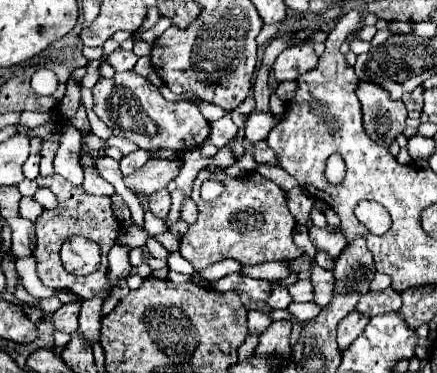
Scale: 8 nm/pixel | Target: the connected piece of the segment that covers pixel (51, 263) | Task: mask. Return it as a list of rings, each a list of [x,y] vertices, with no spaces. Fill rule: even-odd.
[[[48,176],[38,180],[40,186],[48,186],[54,196],[58,198],[58,208],[54,210],[44,210],[44,214],[36,220],[36,250],[34,250],[34,258],[36,258],[36,268],[38,268],[38,278],[42,280],[44,286],[52,286],[52,288],[62,288],[62,290],[70,290],[74,294],[78,294],[80,298],[92,298],[100,292],[104,292],[102,288],[108,288],[106,282],[106,272],[108,272],[108,262],[106,256],[110,252],[110,248],[114,246],[114,238],[120,232],[120,224],[112,212],[112,202],[108,196],[90,196],[86,194],[80,186],[72,186],[68,180],[64,180],[62,176]],[[70,234],[82,234],[88,240],[96,242],[102,250],[102,264],[98,268],[98,276],[72,276],[70,272],[64,270],[62,262],[60,262],[60,246],[64,244],[64,240]]]

